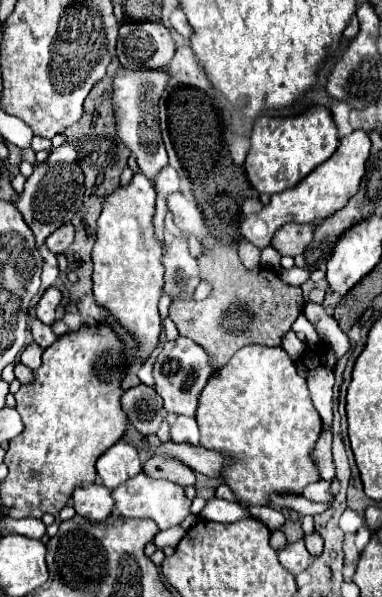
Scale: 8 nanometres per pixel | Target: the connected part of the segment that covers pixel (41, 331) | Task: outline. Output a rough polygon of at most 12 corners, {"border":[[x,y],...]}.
{"border":[[38,318],[28,320],[34,342],[42,348],[56,340],[52,328]]}

